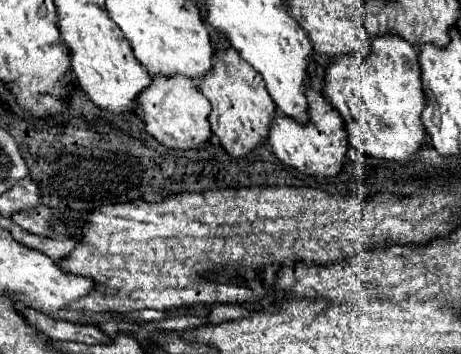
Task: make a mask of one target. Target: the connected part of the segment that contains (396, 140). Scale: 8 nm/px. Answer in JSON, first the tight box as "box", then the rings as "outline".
{"box":[324,32,426,164],"outline":[[[384,32],[372,38],[366,58],[358,54],[332,56],[326,68],[324,92],[340,112],[356,150],[400,164],[416,160],[418,148],[426,142],[426,132],[420,124],[420,112],[424,110],[420,66],[416,48],[410,42],[394,32]]]}

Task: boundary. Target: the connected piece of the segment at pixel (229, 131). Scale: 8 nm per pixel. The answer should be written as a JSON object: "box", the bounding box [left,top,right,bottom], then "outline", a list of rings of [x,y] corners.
{"box":[200,46,276,156],"outline":[[[228,46],[226,50],[214,52],[212,56],[212,68],[202,76],[200,80],[200,92],[210,100],[212,112],[208,116],[212,132],[220,138],[222,146],[232,156],[246,156],[250,150],[254,150],[268,134],[270,116],[276,110],[274,100],[266,92],[264,80],[260,74],[256,74],[254,68],[250,68],[238,52]]]}

